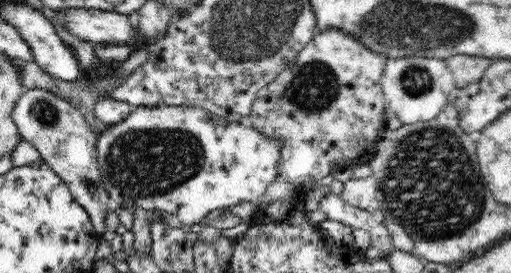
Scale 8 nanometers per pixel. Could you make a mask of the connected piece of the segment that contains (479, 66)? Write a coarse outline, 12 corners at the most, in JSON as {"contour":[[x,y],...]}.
{"contour":[[458,54],[445,62],[454,86],[477,82],[492,59]]}

